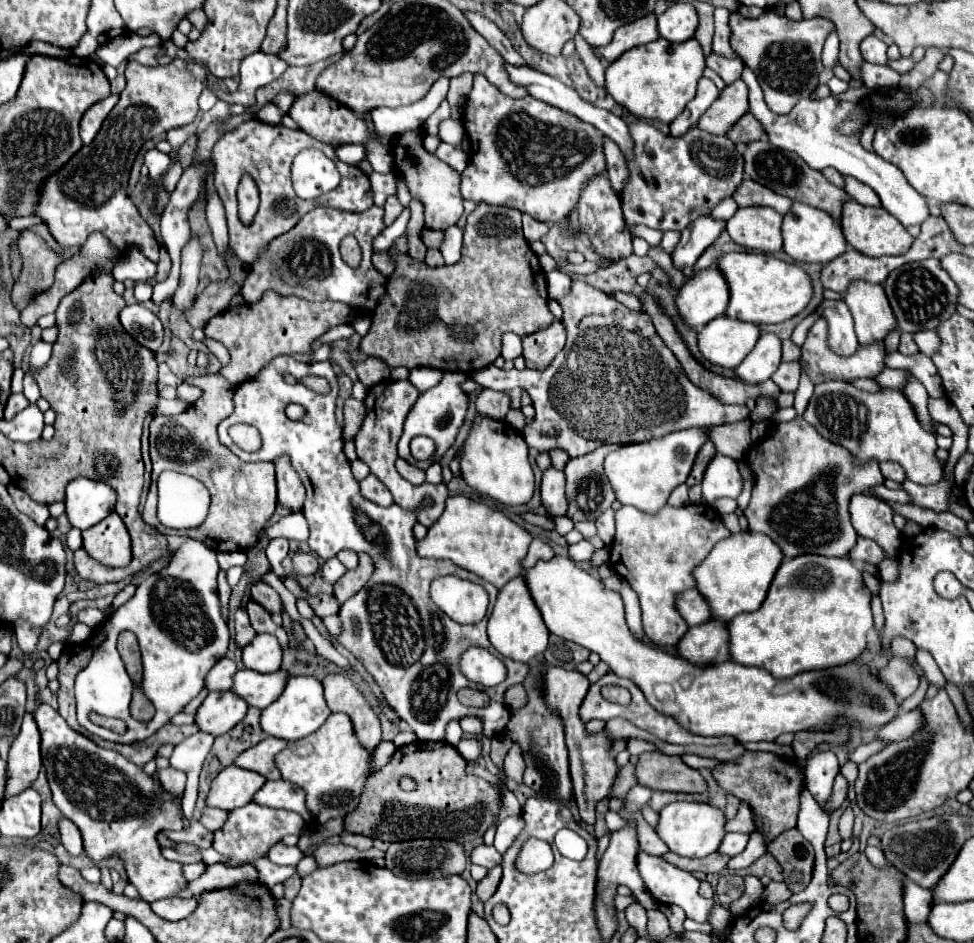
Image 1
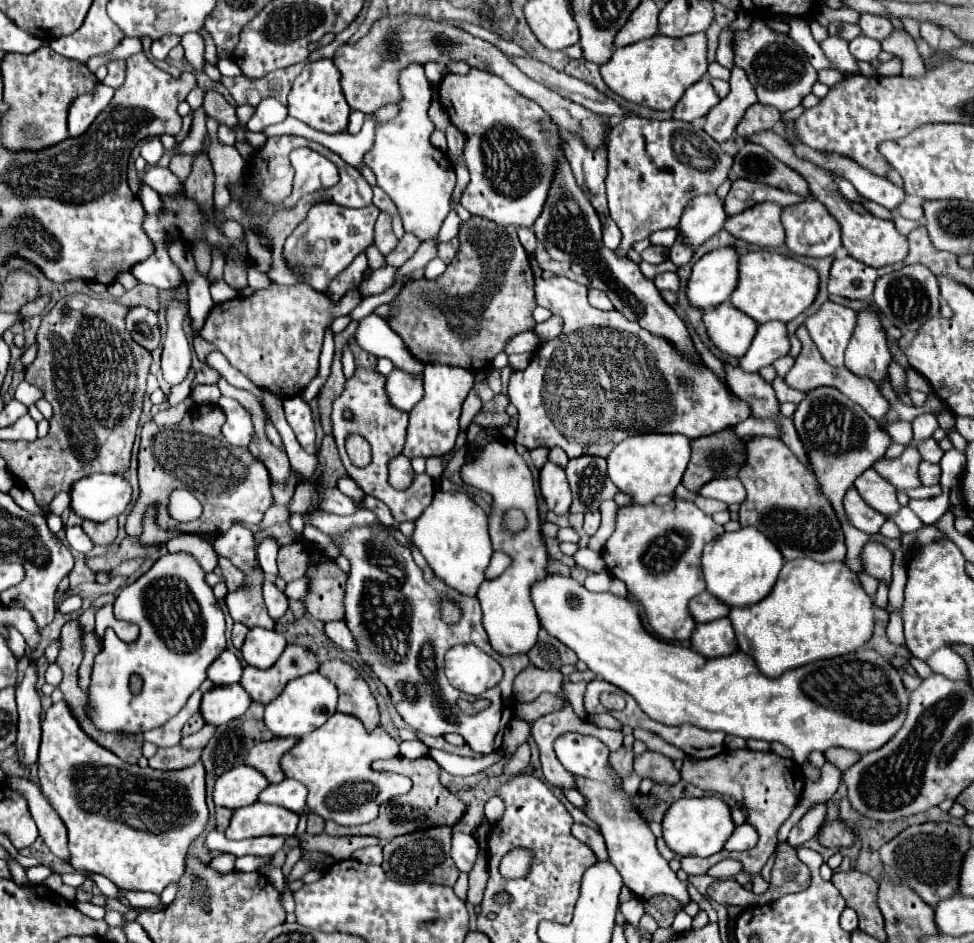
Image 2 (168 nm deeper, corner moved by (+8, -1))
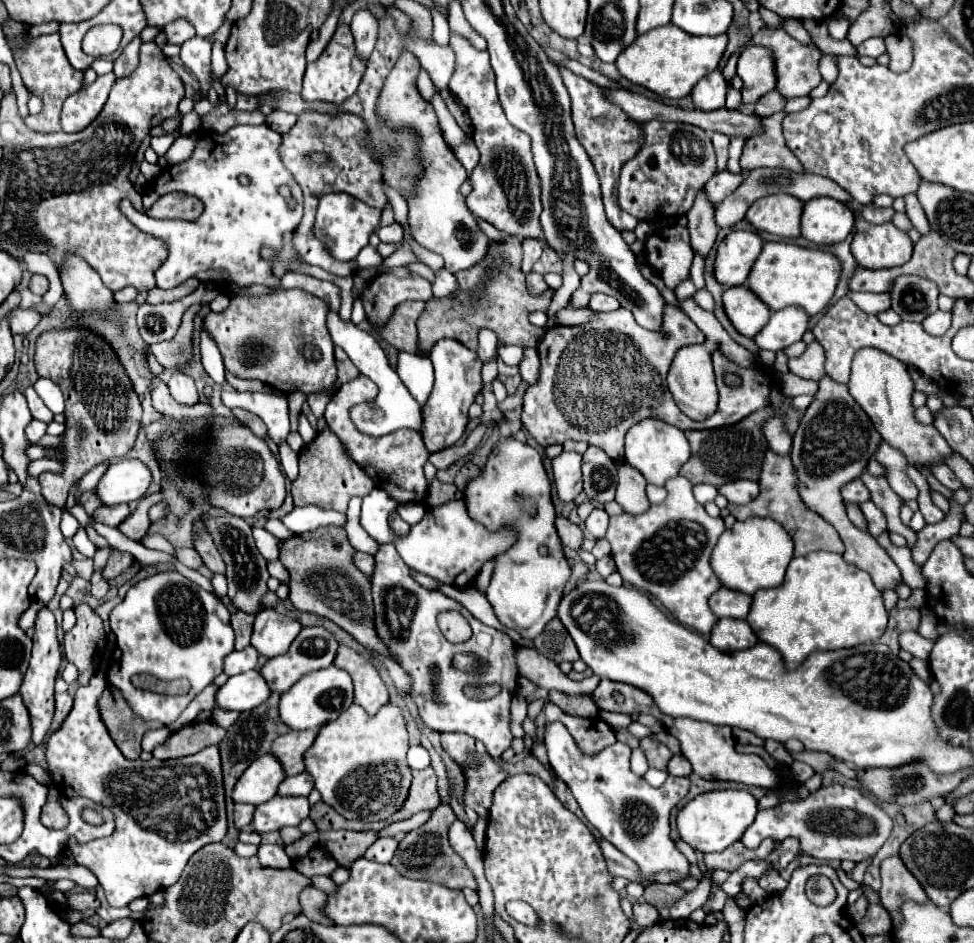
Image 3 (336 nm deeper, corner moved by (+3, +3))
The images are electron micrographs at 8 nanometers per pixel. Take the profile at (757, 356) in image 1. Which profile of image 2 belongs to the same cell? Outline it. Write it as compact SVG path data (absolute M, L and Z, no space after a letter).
M780 321L772 323L762 323L758 327L758 333L746 351L746 355L740 359L740 367L744 371L758 371L766 365L772 365L778 357L788 355L790 351L790 339L788 339L788 329Z

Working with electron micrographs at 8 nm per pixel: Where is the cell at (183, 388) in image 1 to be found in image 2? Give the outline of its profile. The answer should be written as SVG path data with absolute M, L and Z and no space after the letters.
M196 385L190 393L198 405L216 405L220 399L220 389L216 385Z

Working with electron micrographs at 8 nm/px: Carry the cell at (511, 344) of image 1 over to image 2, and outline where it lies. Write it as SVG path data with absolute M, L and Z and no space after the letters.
M528 331L516 335L510 341L512 343L508 343L506 349L504 349L508 355L512 355L512 353L527 353L534 352L537 349L538 337L534 331Z

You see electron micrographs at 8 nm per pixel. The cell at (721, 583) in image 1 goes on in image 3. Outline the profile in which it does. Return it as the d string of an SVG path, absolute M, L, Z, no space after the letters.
M749 517L747 521L737 521L733 529L727 529L719 537L711 553L711 569L715 571L723 587L753 595L759 589L781 587L791 559L793 541L789 539L789 535L785 535L785 529L773 519Z

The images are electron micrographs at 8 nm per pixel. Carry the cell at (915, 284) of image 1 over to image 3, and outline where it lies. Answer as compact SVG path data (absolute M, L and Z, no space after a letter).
M901 275L893 281L891 289L891 309L903 321L923 321L933 315L937 307L939 287L937 283L919 275Z

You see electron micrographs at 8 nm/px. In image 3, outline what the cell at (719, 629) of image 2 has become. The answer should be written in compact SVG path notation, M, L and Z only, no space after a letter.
M719 619L711 631L711 645L721 651L741 651L757 643L757 637L741 619Z

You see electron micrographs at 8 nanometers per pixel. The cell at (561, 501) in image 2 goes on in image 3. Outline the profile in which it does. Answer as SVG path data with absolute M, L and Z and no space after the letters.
M563 451L559 457L553 459L553 481L561 501L569 503L583 491L581 479L581 455Z

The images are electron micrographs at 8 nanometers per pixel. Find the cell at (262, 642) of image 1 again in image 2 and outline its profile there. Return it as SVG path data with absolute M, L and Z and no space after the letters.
M252 627L246 635L246 641L240 651L242 651L246 665L258 667L258 669L268 669L278 661L284 647L286 647L286 637L282 633L278 633L276 629Z

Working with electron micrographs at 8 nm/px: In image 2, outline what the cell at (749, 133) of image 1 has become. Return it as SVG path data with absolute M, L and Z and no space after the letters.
M754 103L752 107L748 107L740 125L736 127L736 137L746 139L746 137L754 135L756 131L772 129L778 121L780 121L780 111L776 111L776 107Z

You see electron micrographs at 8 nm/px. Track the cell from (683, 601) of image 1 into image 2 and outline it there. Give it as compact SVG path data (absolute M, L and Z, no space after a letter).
M704 591L690 601L690 611L698 623L708 623L728 617L730 607L726 603L720 603L720 599L716 599L712 593Z

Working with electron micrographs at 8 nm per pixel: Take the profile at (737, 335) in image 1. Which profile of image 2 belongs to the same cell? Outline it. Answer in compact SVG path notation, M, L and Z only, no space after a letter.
M730 301L706 311L704 325L716 347L732 357L742 357L748 351L758 329L758 323L740 309L732 307Z

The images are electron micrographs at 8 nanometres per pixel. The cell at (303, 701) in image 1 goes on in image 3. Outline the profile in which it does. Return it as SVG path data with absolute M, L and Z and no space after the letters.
M331 665L327 669L305 675L305 679L299 679L289 689L289 693L283 693L279 701L279 715L281 721L295 731L321 729L325 723L335 721L351 705L351 701L353 701L353 685L349 673Z

